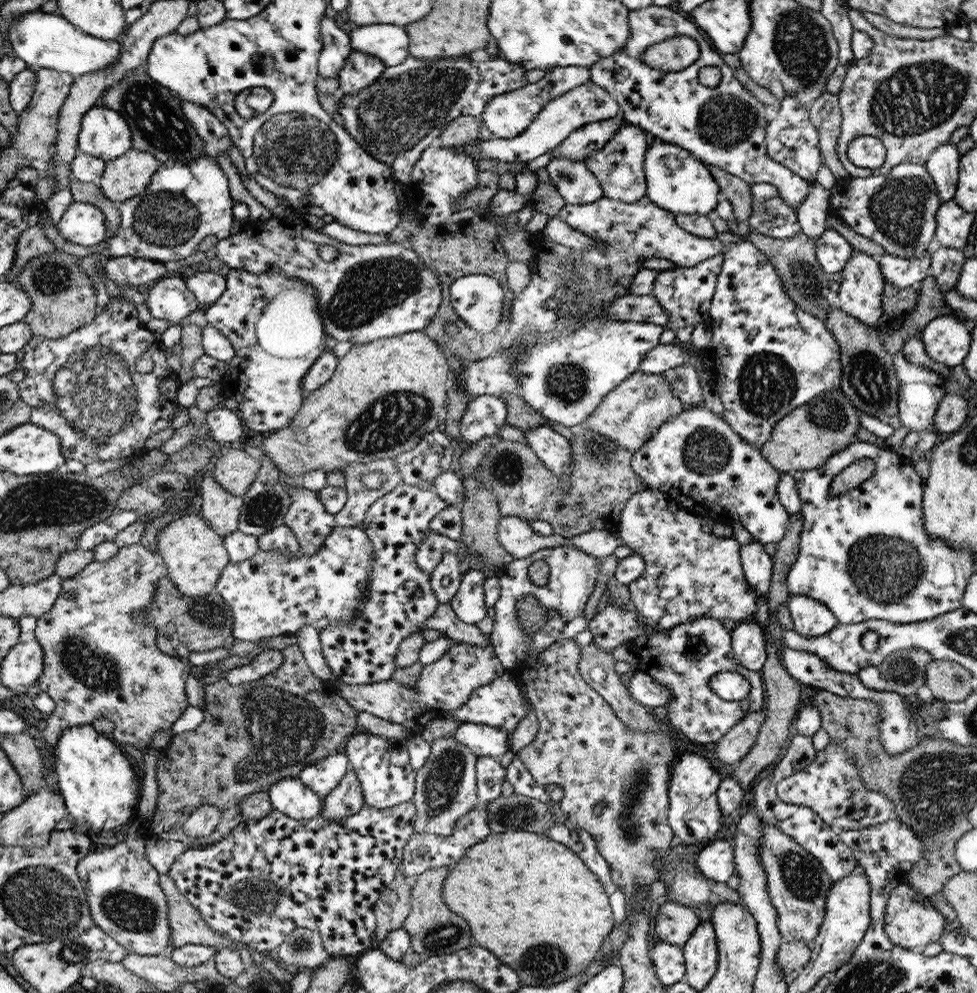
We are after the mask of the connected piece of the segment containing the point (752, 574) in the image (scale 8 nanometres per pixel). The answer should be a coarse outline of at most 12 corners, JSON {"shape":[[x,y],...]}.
{"shape":[[754,539],[740,547],[748,584],[767,599],[773,560]]}

